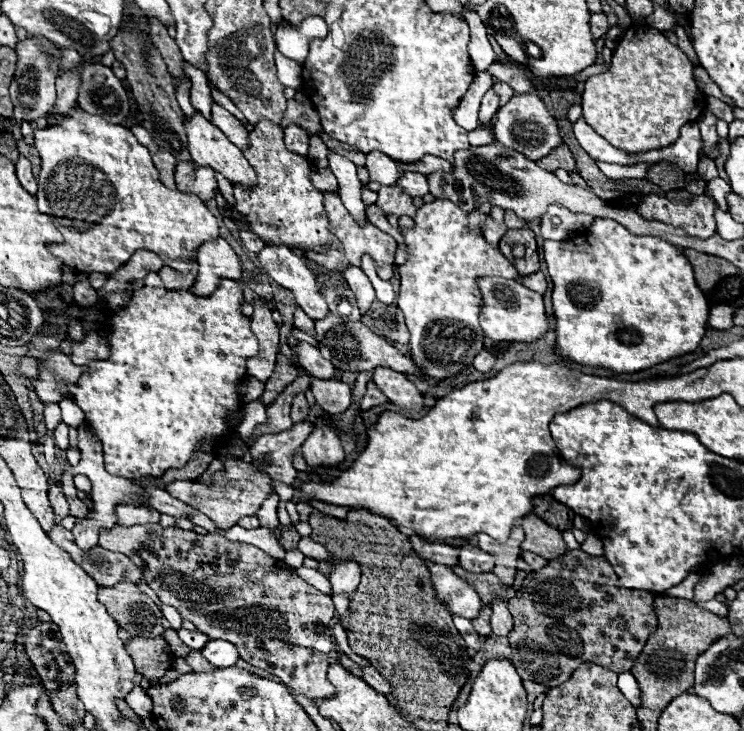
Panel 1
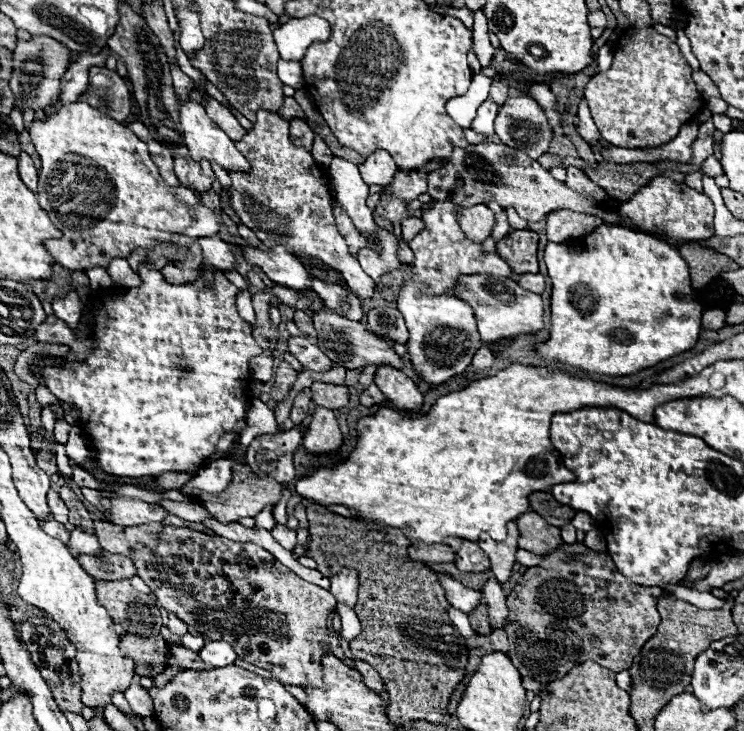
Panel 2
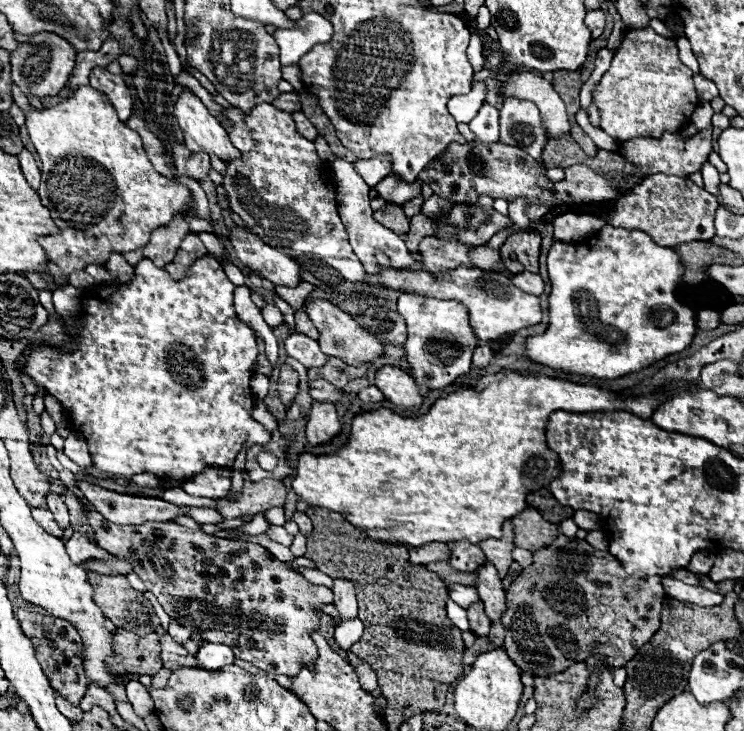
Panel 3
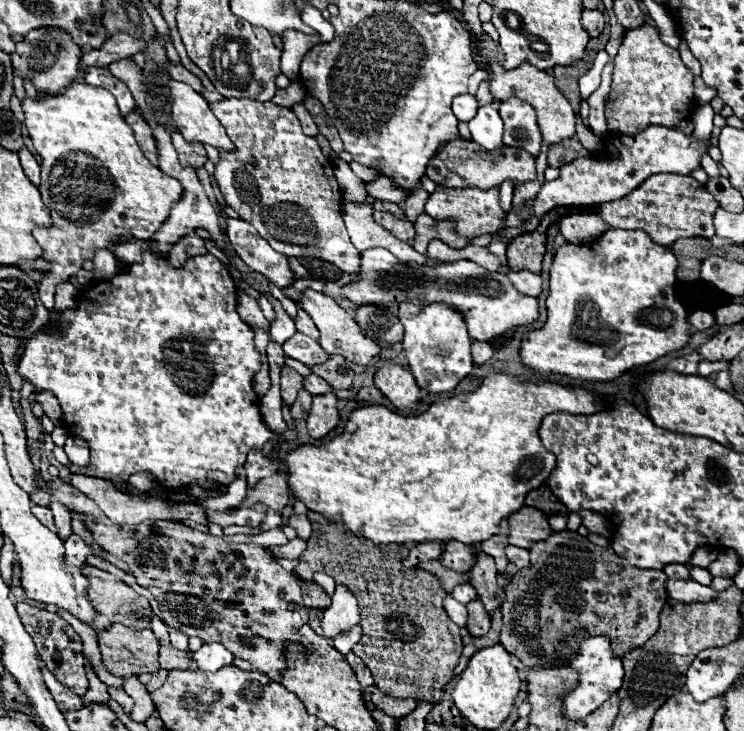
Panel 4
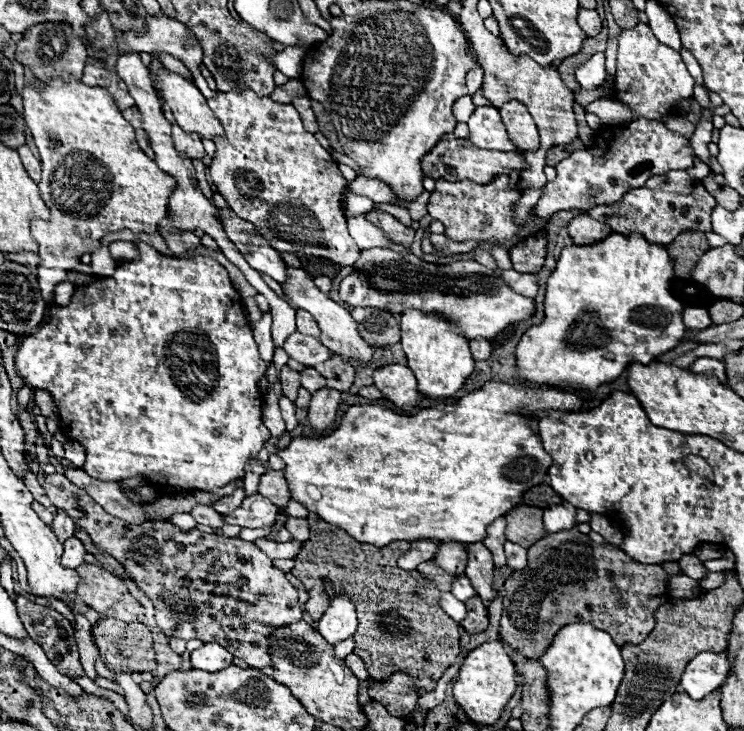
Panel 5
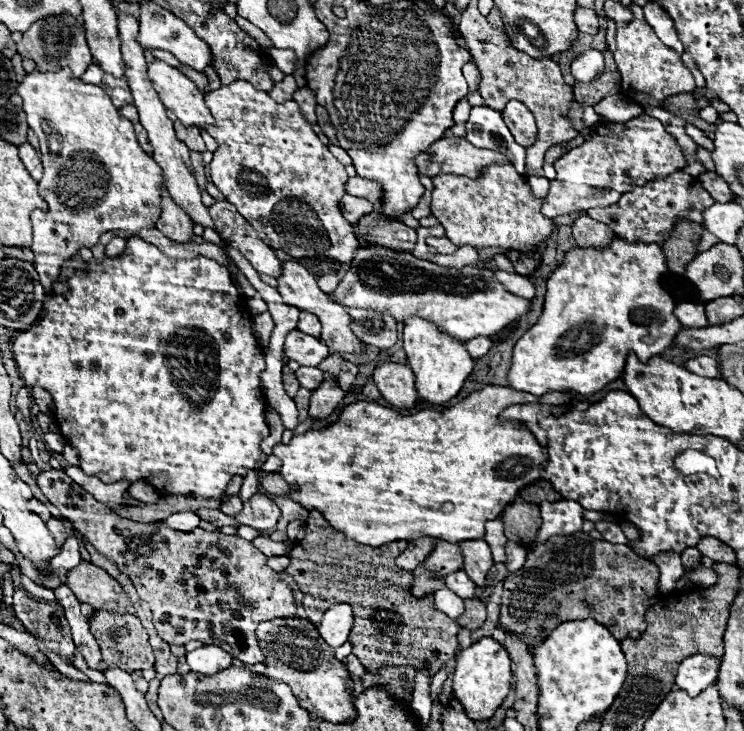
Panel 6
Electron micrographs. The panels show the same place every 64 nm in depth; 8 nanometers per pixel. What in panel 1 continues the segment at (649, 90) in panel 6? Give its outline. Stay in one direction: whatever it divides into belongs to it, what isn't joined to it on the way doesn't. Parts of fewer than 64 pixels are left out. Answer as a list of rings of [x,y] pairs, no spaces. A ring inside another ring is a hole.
[[[632,26],[612,54],[612,68],[586,80],[582,94],[584,118],[604,140],[622,152],[636,154],[668,148],[678,140],[680,128],[698,120],[706,108],[706,96],[698,90],[692,72],[694,66],[688,56],[678,46],[670,44],[662,32],[650,26]]]

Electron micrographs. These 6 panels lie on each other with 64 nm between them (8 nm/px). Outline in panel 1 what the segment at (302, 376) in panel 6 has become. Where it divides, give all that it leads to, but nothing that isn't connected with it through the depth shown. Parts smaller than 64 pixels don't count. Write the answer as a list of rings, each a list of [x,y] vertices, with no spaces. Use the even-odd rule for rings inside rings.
[[[314,380],[312,394],[318,406],[328,414],[340,414],[350,406],[350,386],[338,380]]]

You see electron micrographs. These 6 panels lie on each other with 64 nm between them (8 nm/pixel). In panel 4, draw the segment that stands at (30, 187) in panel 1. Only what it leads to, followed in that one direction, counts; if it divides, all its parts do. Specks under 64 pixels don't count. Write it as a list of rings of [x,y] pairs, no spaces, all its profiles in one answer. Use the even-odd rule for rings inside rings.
[[[22,148],[22,150],[18,152],[18,156],[20,156],[22,168],[24,168],[26,176],[30,178],[30,182],[32,182],[34,186],[38,186],[38,184],[40,184],[40,166],[38,166],[36,158],[30,154],[30,150],[28,150],[28,148]]]

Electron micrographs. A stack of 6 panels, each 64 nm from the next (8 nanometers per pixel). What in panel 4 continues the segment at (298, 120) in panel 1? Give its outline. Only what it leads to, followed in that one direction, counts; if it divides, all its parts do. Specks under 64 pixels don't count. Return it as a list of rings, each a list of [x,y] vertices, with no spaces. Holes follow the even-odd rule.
[[[292,82],[290,88],[278,90],[272,102],[274,104],[282,104],[284,108],[292,108],[294,104],[300,104],[304,100],[304,96],[306,96],[306,90],[298,82]]]

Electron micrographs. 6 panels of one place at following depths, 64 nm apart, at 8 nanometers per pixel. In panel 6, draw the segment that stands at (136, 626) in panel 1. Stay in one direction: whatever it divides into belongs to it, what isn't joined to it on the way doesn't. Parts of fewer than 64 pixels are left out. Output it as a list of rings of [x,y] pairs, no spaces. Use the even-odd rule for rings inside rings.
[[[80,562],[76,568],[70,570],[66,586],[76,594],[76,598],[84,604],[90,604],[94,610],[106,610],[114,614],[130,614],[128,608],[132,606],[124,588],[102,568]]]

